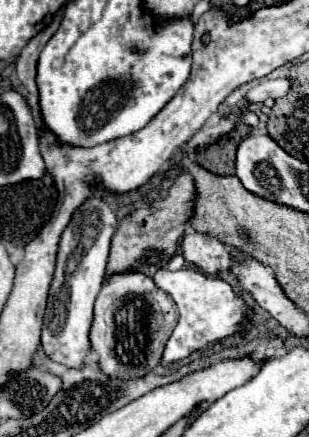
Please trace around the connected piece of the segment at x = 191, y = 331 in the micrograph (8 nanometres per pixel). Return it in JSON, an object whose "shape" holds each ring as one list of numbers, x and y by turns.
{"shape":[[181,268,177,272,157,270,153,282,165,290,179,308,179,322,175,332,165,344,165,352,161,358,161,366,169,368,183,358,189,358,197,350,205,350,209,344,223,342,235,334,249,334,251,330,251,308,233,292,229,282,215,274,203,274,197,268]]}

